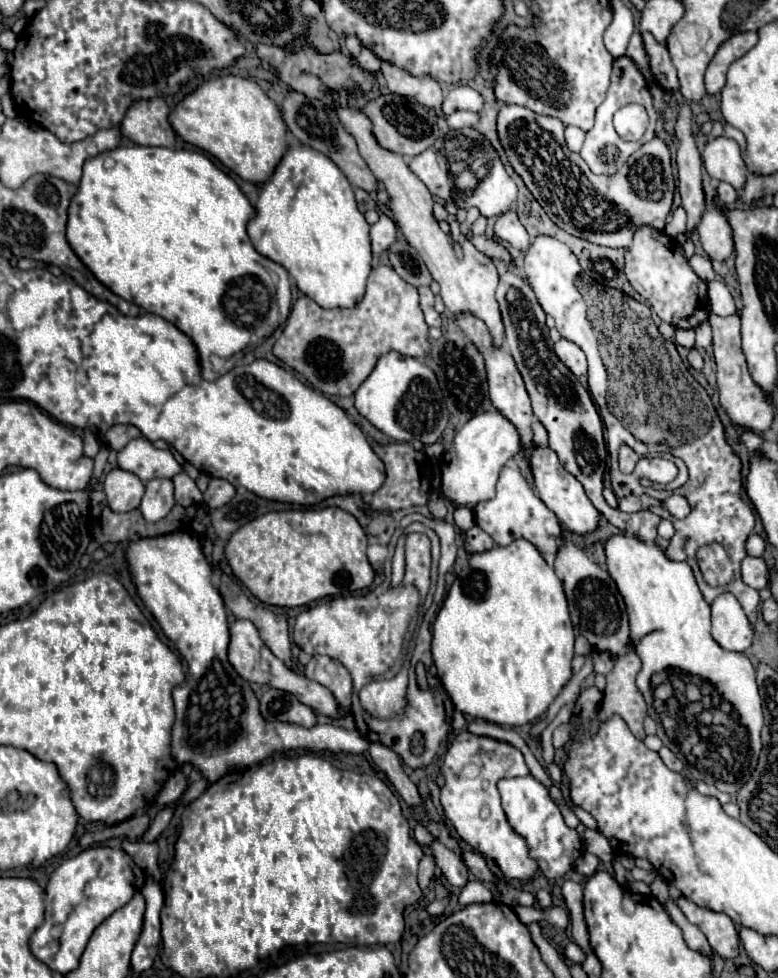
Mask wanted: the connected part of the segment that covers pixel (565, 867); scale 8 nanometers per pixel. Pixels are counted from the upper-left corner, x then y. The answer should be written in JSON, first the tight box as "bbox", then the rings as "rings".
{"bbox":[498,774,582,880],"rings":[[[532,774],[524,778],[504,778],[498,782],[502,808],[514,832],[528,844],[528,854],[538,862],[540,872],[548,880],[562,880],[574,866],[574,860],[582,854],[582,842],[574,828],[564,822],[564,816],[556,802],[550,798],[548,788],[538,782]]]}

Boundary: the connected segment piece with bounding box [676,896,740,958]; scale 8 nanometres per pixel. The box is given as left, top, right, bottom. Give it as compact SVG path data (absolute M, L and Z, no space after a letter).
M680 896L676 900L676 904L692 924L702 928L702 932L706 934L714 952L718 952L722 958L738 956L738 942L740 942L738 930L726 914L718 914L718 912L700 908L694 902L686 900L684 896Z

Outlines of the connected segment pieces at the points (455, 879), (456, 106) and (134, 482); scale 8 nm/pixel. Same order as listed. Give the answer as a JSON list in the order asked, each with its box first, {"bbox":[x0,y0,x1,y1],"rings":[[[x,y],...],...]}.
[{"bbox":[428,840,468,888],"rings":[[[432,840],[428,844],[434,860],[436,860],[436,866],[440,866],[442,874],[446,876],[446,880],[452,884],[452,886],[458,886],[462,888],[466,882],[468,882],[468,868],[464,864],[464,860],[460,856],[456,856],[452,850],[448,848],[440,848],[438,850],[438,840]]]},{"bbox":[442,86,484,114],"rings":[[[454,86],[452,90],[448,90],[444,104],[442,104],[442,112],[444,114],[452,114],[456,110],[472,110],[472,112],[480,112],[484,106],[484,98],[480,92],[476,92],[470,86]]]},{"bbox":[104,468,144,512],"rings":[[[114,468],[104,480],[104,492],[110,510],[114,512],[130,512],[138,508],[144,496],[144,484],[132,472]]]}]

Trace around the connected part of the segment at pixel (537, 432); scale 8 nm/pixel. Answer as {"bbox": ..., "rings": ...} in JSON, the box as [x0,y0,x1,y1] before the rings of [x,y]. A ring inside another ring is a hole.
{"bbox":[532,420,548,448],"rings":[[[534,420],[534,424],[532,424],[532,432],[534,432],[534,446],[540,446],[540,448],[546,448],[548,446],[548,436],[546,436],[546,430],[544,430],[544,426],[538,422],[538,420]]]}

